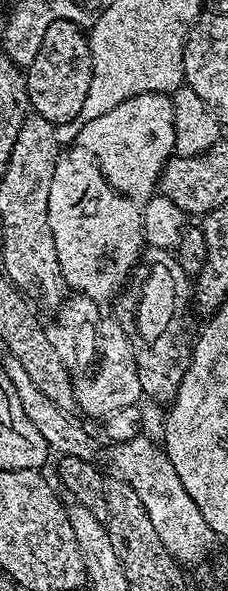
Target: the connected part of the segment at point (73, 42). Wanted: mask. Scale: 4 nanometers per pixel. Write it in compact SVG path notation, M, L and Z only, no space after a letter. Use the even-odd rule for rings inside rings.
M56 20L47 26L39 54L27 65L25 85L29 95L30 109L36 115L47 118L54 126L69 124L85 110L87 90L91 86L93 59L89 49L89 37L70 20Z

